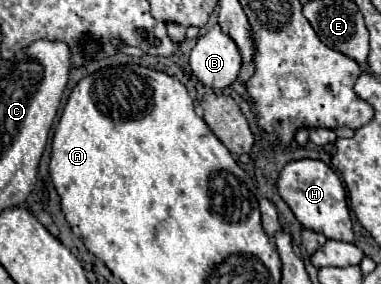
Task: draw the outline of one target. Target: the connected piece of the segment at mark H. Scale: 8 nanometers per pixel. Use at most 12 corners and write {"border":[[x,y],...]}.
{"border":[[299,159],[277,189],[305,229],[353,241],[343,183]]}

